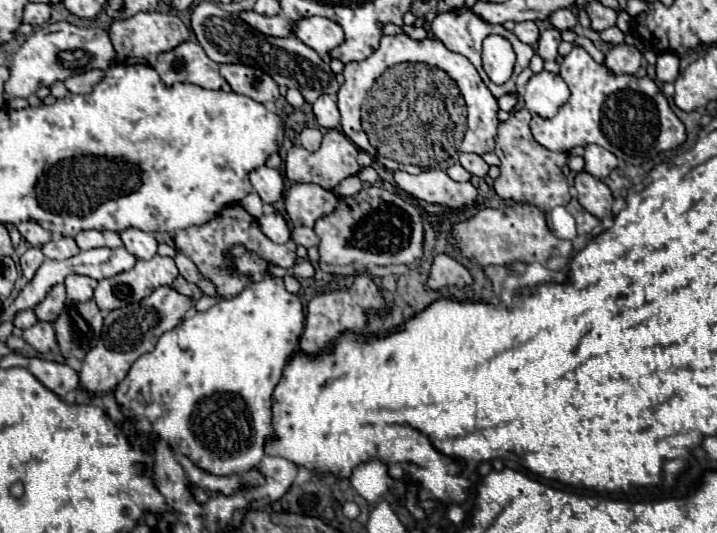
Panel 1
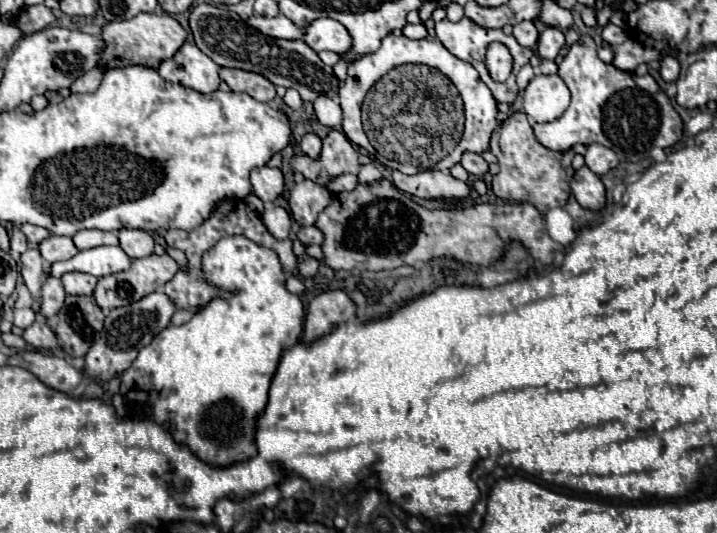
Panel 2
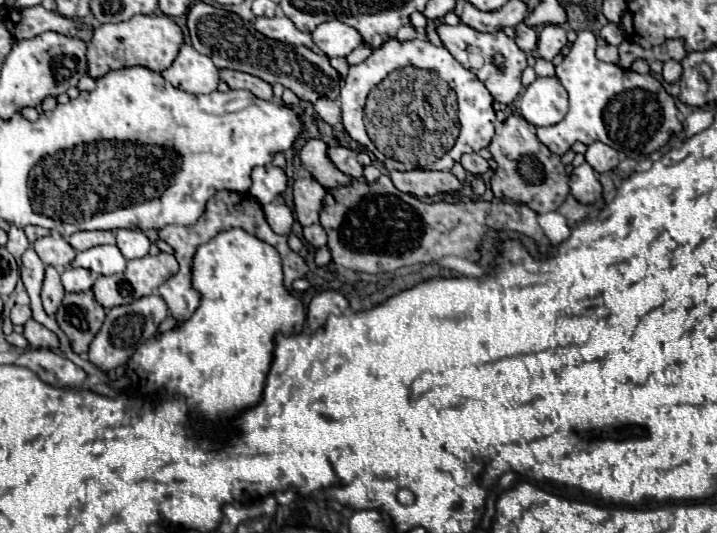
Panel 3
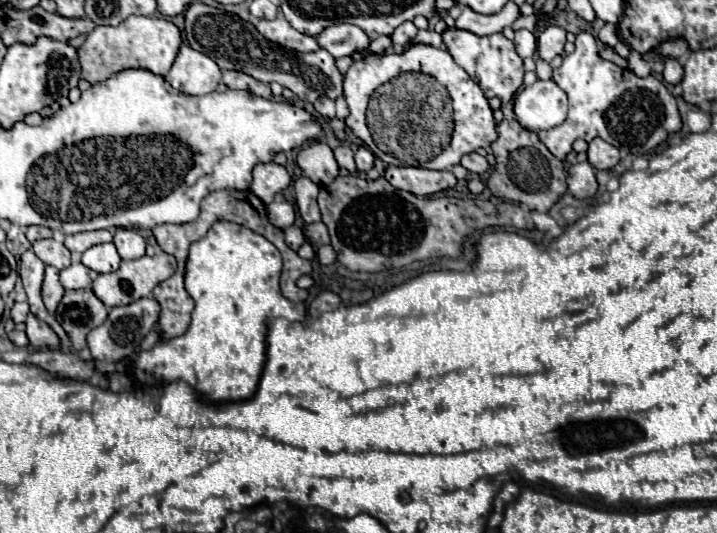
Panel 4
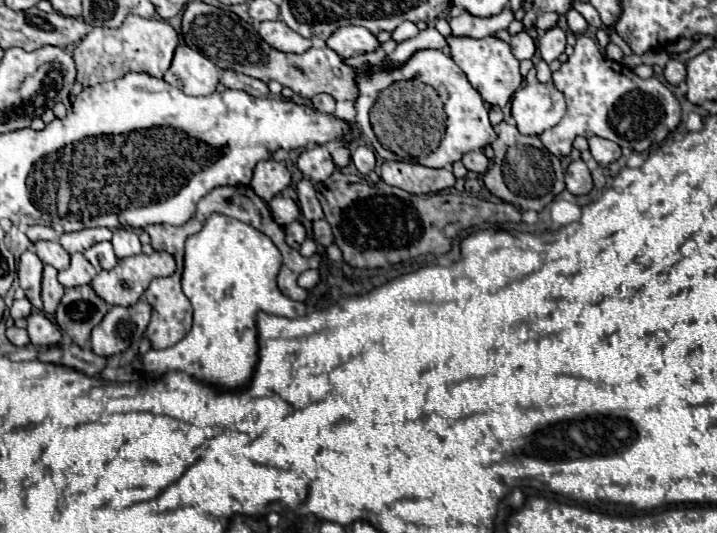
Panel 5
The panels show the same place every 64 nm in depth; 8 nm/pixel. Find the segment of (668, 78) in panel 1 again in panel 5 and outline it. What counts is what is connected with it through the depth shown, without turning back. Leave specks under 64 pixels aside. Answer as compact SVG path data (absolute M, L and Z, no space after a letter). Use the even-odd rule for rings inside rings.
M670 58L668 64L666 64L666 68L664 68L664 78L672 86L678 86L686 78L686 66L684 66L684 62L680 62L678 58Z

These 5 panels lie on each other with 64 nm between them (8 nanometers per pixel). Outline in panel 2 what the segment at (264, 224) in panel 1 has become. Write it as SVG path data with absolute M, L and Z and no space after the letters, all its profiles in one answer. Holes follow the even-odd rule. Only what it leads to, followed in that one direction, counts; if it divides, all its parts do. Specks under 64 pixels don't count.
M274 206L274 208L264 210L262 220L264 220L268 232L272 232L272 236L276 236L278 240L288 238L290 228L292 228L292 220L290 220L290 214L282 206Z

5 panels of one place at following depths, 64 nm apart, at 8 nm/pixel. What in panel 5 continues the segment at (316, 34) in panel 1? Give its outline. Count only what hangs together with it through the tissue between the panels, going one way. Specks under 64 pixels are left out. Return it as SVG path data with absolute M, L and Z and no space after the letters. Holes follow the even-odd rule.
M348 26L348 28L338 28L328 40L326 44L334 50L340 52L340 56L350 58L350 56L358 56L358 54L368 54L380 48L378 38L362 28L362 26Z

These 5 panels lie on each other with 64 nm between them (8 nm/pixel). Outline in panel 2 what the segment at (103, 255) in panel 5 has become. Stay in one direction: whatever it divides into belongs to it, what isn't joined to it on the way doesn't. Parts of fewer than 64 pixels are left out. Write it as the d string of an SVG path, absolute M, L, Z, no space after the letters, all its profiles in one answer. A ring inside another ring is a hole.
M100 246L78 252L66 262L56 262L50 266L50 274L60 278L66 272L88 272L96 278L118 274L130 268L130 258L120 246Z

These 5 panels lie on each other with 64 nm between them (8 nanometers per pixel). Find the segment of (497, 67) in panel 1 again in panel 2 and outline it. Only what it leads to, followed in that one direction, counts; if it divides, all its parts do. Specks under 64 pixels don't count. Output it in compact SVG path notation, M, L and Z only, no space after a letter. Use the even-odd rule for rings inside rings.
M493 42L488 46L486 66L494 80L506 80L512 70L512 56L503 44Z

